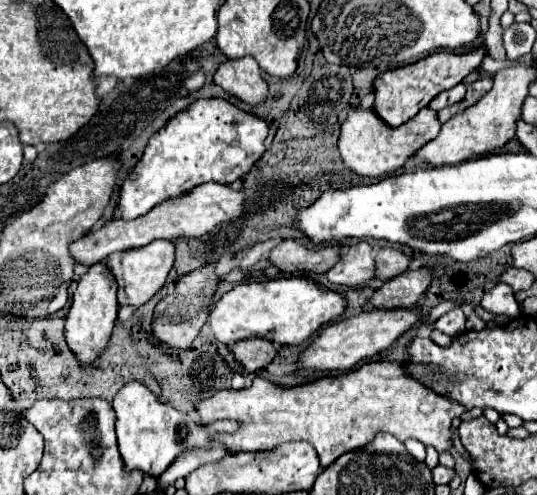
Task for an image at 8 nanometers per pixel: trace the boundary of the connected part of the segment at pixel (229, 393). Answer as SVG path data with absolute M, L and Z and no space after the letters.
M368 362L346 374L322 376L290 388L256 376L250 388L218 390L212 398L196 404L202 426L216 420L238 422L234 434L218 432L212 438L214 444L224 446L230 454L268 450L284 442L304 440L318 452L322 468L330 466L344 452L370 444L380 432L388 432L400 442L414 438L424 446L446 452L452 448L452 420L462 410L456 402L448 402L448 398L424 390L420 382L412 382L400 370L400 362Z

